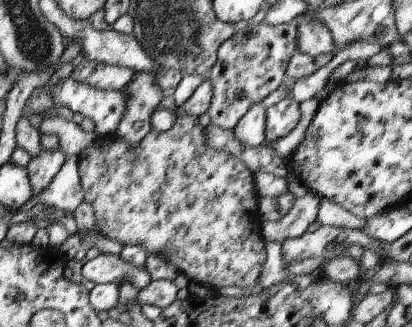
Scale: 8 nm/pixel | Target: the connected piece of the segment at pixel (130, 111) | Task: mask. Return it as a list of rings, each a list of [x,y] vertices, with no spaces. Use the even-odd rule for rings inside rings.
[[[134,73],[130,83],[122,89],[122,95],[126,105],[114,135],[124,139],[128,147],[134,149],[140,139],[150,133],[150,115],[156,111],[164,95],[158,89],[156,73]]]

